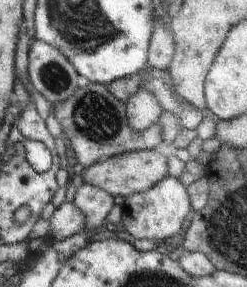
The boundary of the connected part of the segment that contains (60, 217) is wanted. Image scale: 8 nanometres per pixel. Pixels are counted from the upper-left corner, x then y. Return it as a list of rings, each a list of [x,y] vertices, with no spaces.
[[[63,202],[49,220],[51,241],[61,241],[86,229],[84,215],[72,203]]]

